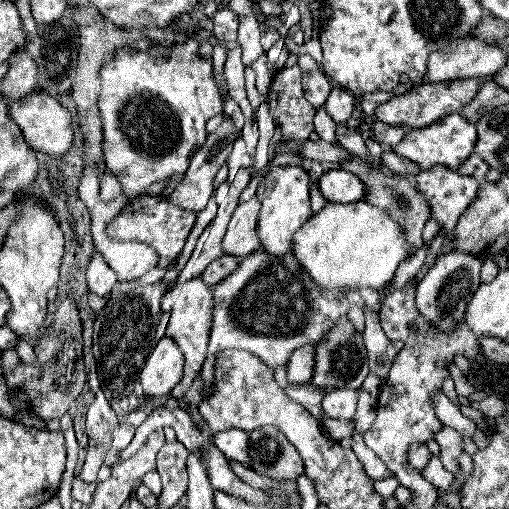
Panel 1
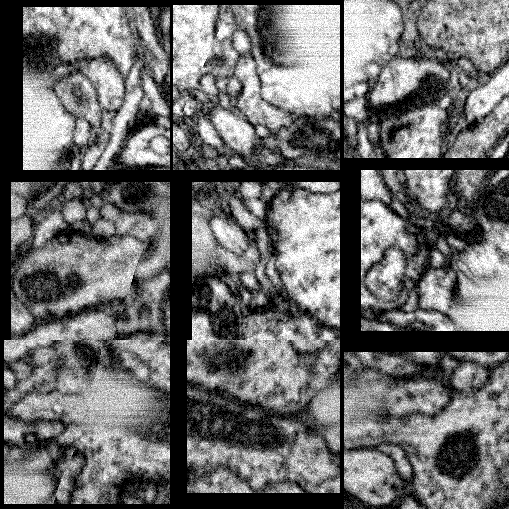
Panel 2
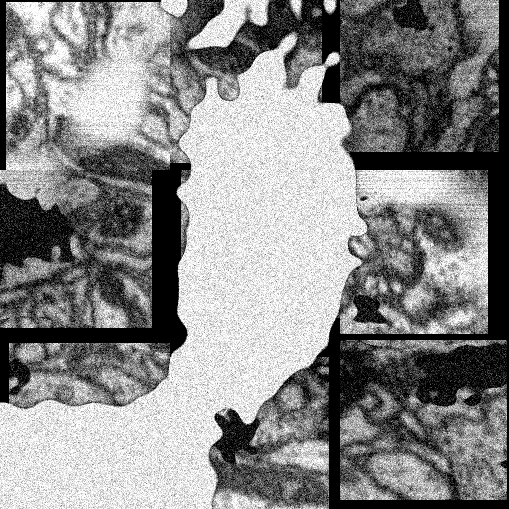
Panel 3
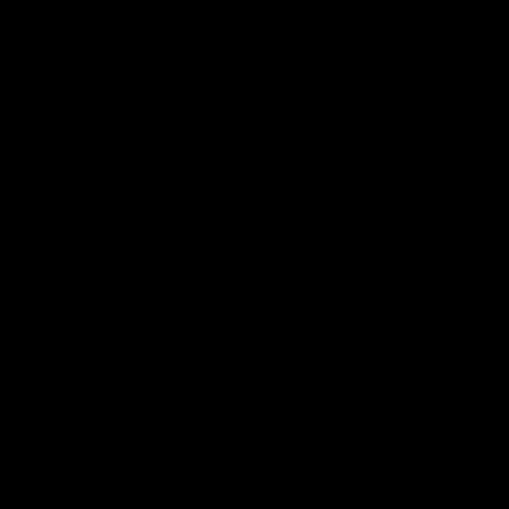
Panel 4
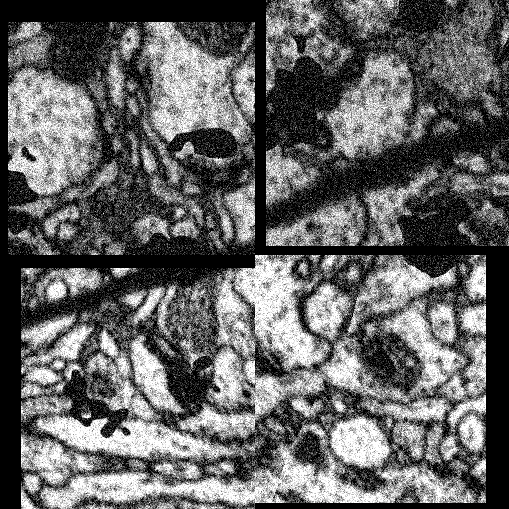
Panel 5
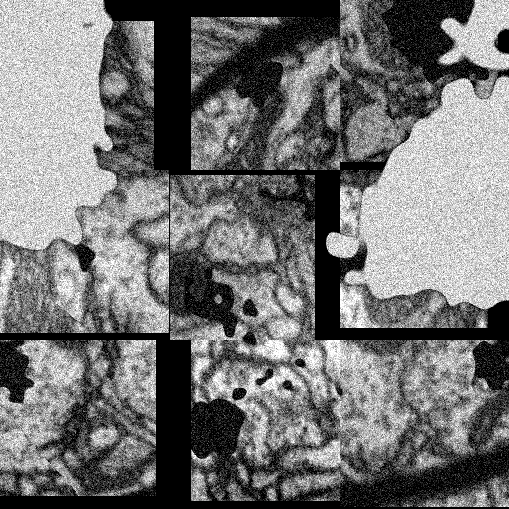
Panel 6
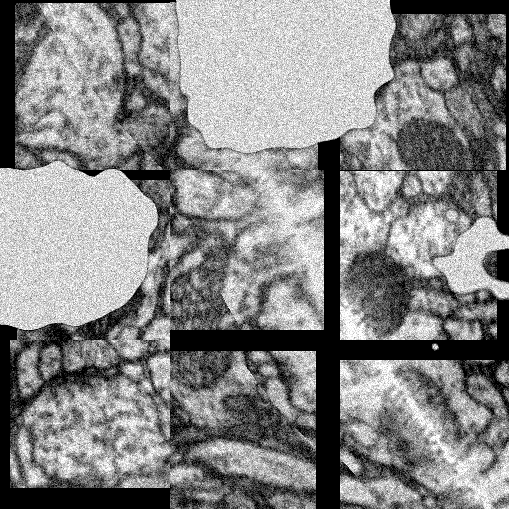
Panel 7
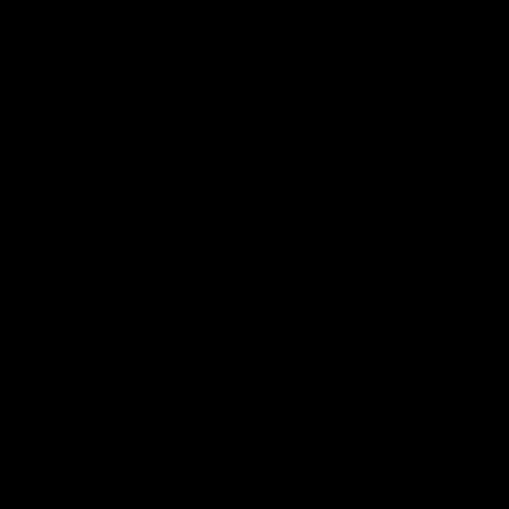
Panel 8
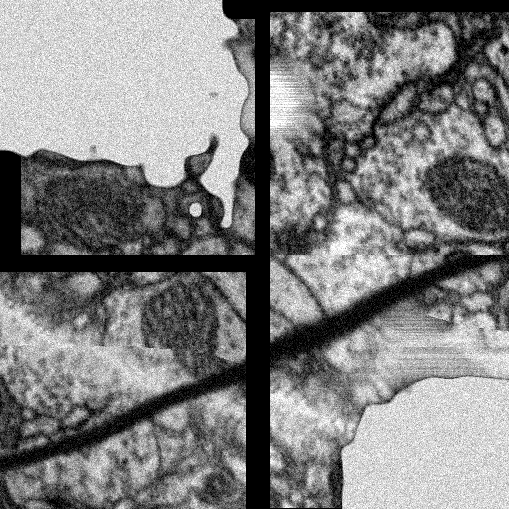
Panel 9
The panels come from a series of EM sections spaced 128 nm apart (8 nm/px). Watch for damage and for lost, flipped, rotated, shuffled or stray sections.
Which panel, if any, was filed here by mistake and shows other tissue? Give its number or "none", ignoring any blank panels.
1

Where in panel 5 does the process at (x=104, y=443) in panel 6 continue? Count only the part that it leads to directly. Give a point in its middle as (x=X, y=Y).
(x=150, y=162)

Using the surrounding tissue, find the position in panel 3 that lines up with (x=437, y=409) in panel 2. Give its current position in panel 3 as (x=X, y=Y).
(x=465, y=415)

